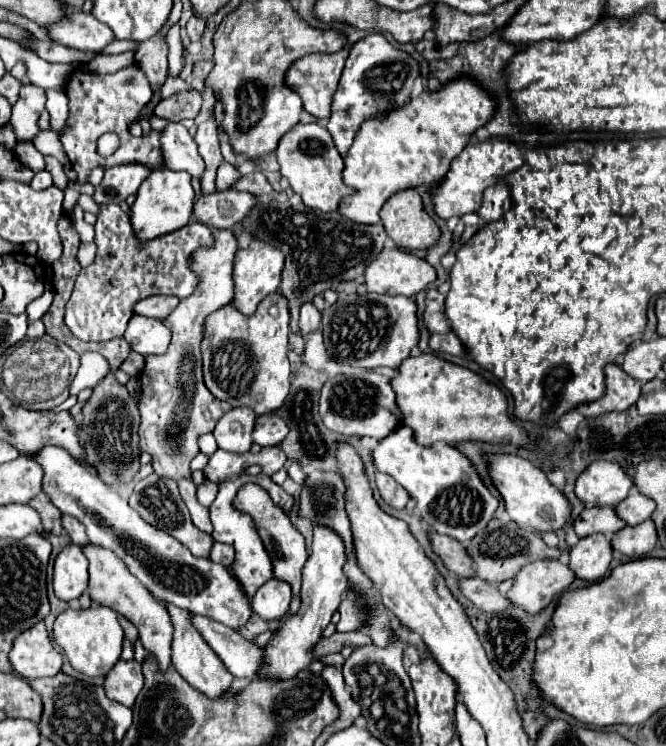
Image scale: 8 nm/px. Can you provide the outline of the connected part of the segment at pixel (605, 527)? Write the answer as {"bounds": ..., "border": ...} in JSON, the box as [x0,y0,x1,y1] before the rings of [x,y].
{"bounds":[574,507,626,537],"border":[[[592,507],[584,509],[574,519],[574,531],[578,537],[588,537],[592,533],[612,535],[620,531],[626,523],[614,513],[614,507]]]}

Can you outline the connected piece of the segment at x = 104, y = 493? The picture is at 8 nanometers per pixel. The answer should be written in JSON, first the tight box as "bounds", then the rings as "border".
{"bounds":[32,445,248,629],"border":[[[48,445],[32,455],[44,471],[42,491],[50,503],[62,513],[76,517],[86,527],[90,543],[114,551],[128,567],[128,571],[162,603],[188,609],[196,615],[206,615],[232,629],[242,627],[248,621],[248,599],[238,581],[226,567],[212,563],[204,557],[194,557],[188,547],[176,541],[172,535],[148,525],[114,489],[104,485],[90,469],[72,457],[62,447]]]}

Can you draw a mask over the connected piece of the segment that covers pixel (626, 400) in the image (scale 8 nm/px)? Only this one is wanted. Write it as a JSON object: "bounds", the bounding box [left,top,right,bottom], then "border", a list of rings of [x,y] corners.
{"bounds":[576,363,640,417],"border":[[[612,363],[606,367],[606,395],[598,401],[580,405],[576,411],[584,417],[598,417],[610,411],[626,411],[638,401],[640,387],[640,381],[632,379],[622,367]]]}

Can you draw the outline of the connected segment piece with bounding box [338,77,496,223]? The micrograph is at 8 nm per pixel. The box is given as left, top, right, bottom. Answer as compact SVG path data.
M462 77L436 93L422 93L404 107L390 111L382 121L366 121L344 157L344 183L356 193L340 201L340 215L352 223L378 223L380 207L390 195L416 187L416 179L426 179L420 183L428 189L432 179L440 183L470 135L492 117L494 107L490 95L474 79Z

